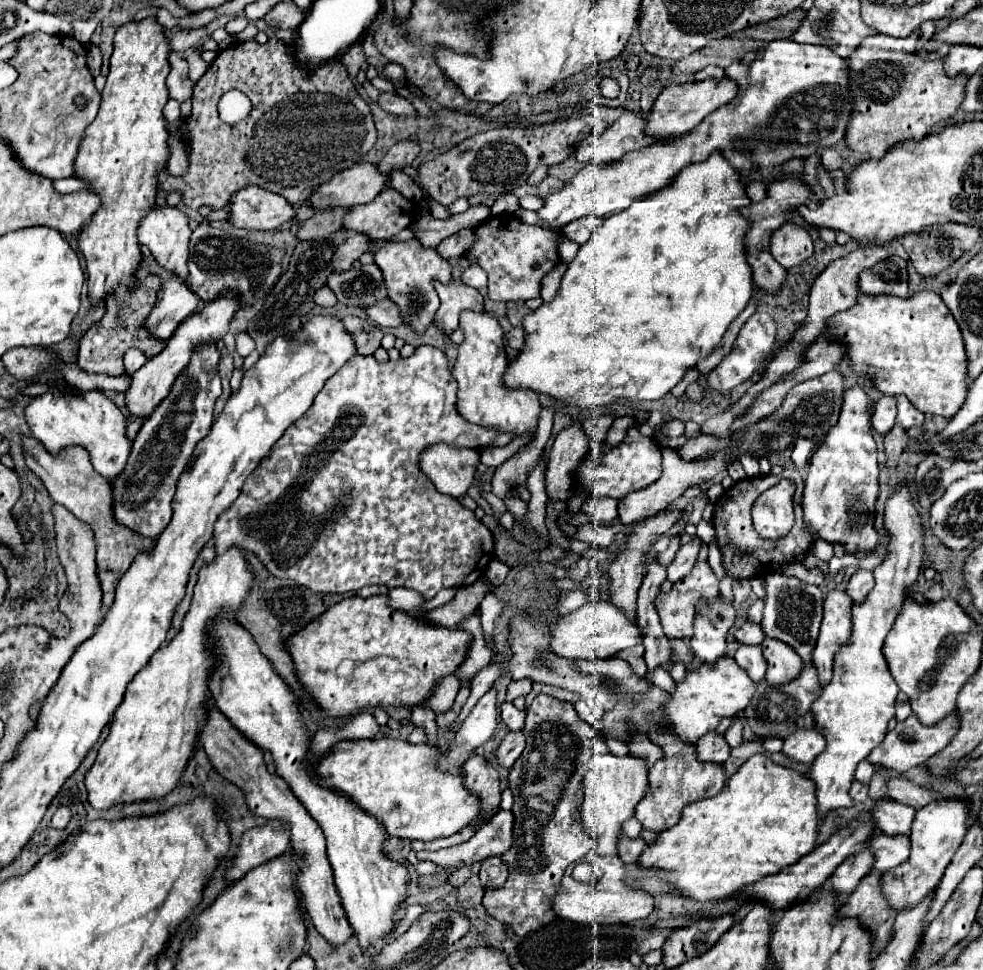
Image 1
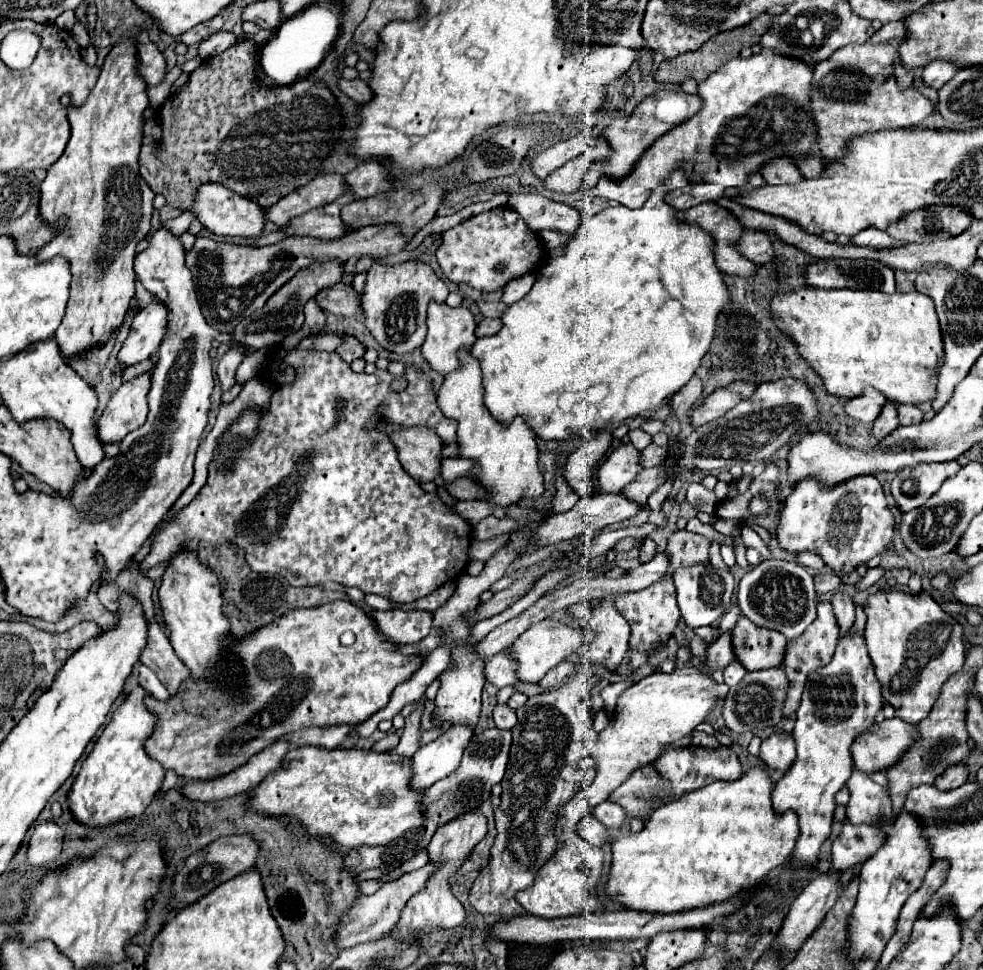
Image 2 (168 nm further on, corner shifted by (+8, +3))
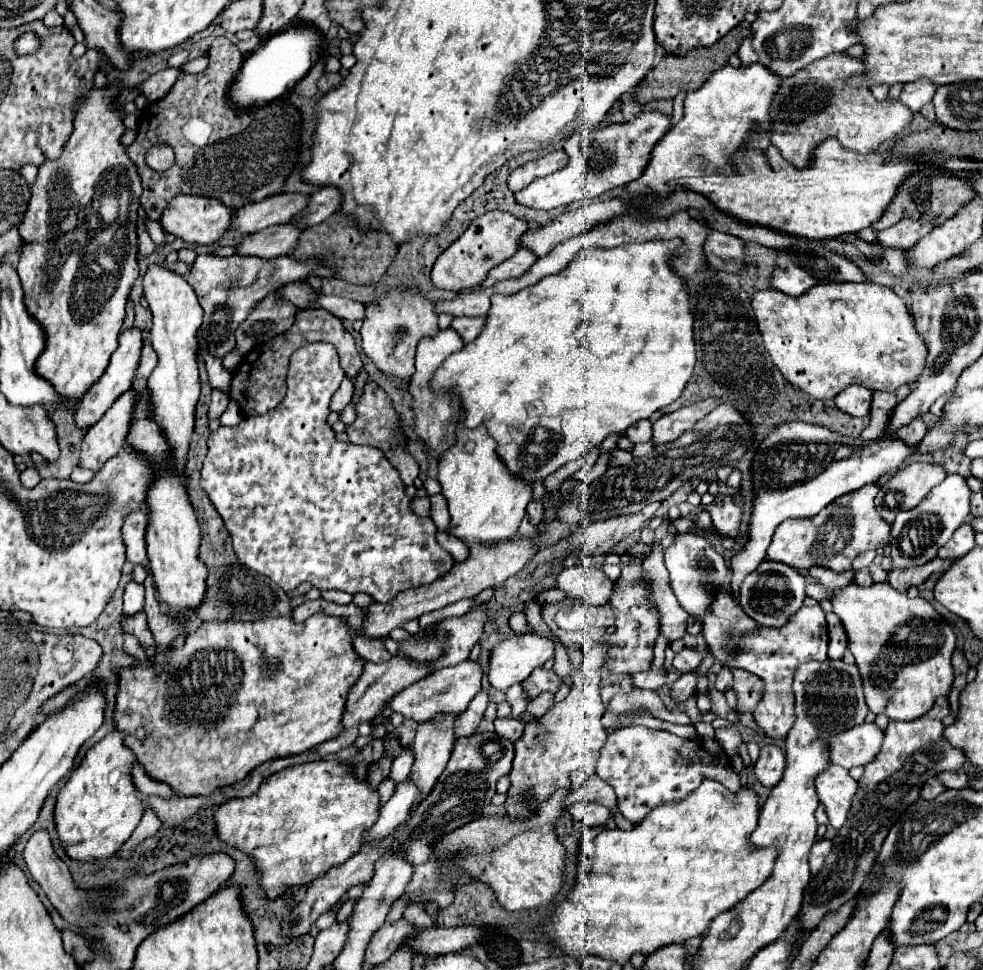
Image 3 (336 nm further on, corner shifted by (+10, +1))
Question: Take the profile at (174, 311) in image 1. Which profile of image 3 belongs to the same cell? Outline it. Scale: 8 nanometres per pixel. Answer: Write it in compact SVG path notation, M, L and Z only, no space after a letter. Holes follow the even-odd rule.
M127 328L121 336L119 336L119 348L113 352L111 362L105 370L105 374L87 390L87 394L83 396L77 412L75 412L75 422L83 428L95 424L105 412L107 408L127 390L131 390L133 378L135 378L135 370L139 366L139 358L141 358L141 348L143 348L143 330L141 328Z

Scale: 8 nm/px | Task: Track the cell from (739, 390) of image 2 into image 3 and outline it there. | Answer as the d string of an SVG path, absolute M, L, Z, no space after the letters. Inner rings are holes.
M707 398L707 400L695 402L691 406L685 406L685 408L671 412L671 414L661 416L653 424L653 442L665 444L665 442L679 438L685 430L689 430L689 426L695 426L701 418L705 418L709 412L713 412L719 404L721 402L717 398Z

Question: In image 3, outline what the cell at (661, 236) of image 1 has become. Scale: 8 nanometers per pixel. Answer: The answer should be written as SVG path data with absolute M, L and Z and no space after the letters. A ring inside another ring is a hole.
M653 240L643 244L625 244L615 248L601 248L593 246L587 250L581 250L575 254L575 258L563 268L561 272L553 276L541 278L537 284L527 286L511 296L493 296L491 310L487 316L487 324L483 332L469 344L465 344L459 352L453 352L445 358L445 362L439 366L437 374L433 376L433 388L437 390L455 390L461 396L461 406L467 412L465 426L475 428L481 422L487 422L489 434L497 440L499 458L505 460L509 472L521 474L521 478L527 478L527 482L543 480L545 476L553 474L559 466L581 458L591 446L601 444L609 434L613 432L625 432L631 424L649 418L653 412L665 408L673 400L677 400L689 382L697 356L695 356L695 338L693 338L693 310L689 306L689 286L675 272L671 266L673 258L677 256L677 250L681 248L681 240ZM535 428L545 428L549 432L533 432Z

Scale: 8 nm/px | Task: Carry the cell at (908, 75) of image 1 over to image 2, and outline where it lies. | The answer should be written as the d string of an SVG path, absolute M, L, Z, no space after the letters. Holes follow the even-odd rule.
M845 46L839 48L831 58L813 66L811 78L811 116L815 116L815 126L819 130L819 152L823 162L831 162L843 156L843 148L851 140L851 136L861 136L865 132L881 132L881 130L899 130L899 128L915 128L919 126L931 112L933 104L919 94L915 88L907 88L901 92L895 84L895 78L887 78L881 72L881 62L875 56L865 54L863 46Z

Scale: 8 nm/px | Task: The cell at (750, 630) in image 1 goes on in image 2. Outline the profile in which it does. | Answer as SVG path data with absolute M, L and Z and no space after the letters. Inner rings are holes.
M727 632L717 642L709 644L703 664L709 668L709 672L715 672L715 670L723 670L731 660L735 660L735 654L731 648L731 636Z

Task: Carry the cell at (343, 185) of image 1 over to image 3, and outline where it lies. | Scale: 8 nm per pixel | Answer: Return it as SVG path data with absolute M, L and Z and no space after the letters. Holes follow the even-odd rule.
M277 194L269 196L261 202L255 202L253 206L245 206L245 210L235 212L235 224L231 228L253 234L259 230L265 230L273 224L285 224L295 214L305 210L309 204L309 194Z

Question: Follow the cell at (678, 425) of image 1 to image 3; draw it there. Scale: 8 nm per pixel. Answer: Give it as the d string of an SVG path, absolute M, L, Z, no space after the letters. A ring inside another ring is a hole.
M639 420L639 422L635 422L633 426L629 426L627 428L627 432L625 432L625 436L631 440L631 442L647 442L647 440L651 440L651 432L653 432L653 424L649 422L649 420Z

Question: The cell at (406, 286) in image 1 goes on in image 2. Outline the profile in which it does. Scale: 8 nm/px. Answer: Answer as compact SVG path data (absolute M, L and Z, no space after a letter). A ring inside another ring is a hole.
M425 262L403 264L373 264L367 272L361 308L365 316L365 328L373 334L377 344L395 354L409 354L421 348L427 332L427 306L431 300L443 304L449 290L441 278Z

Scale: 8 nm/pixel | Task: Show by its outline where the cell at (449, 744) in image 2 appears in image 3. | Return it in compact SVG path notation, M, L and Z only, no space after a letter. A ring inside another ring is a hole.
M405 778L403 782L399 782L395 786L395 794L389 798L389 802L383 804L379 820L375 822L375 828L369 830L369 834L365 836L365 842L375 842L387 836L397 824L401 824L407 818L411 806L417 804L419 798L421 790L413 778Z

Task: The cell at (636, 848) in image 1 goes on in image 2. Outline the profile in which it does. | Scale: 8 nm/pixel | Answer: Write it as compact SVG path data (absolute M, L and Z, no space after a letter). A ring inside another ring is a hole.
M587 814L579 826L577 826L577 834L587 840L591 846L603 846L603 842L607 840L607 828L599 822L593 820L593 814Z

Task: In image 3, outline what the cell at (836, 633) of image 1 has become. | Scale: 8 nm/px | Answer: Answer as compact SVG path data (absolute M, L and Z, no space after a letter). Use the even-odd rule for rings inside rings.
M819 604L803 606L797 614L793 614L793 622L783 626L781 630L765 630L761 628L757 634L749 634L749 638L741 640L741 654L733 658L733 662L725 662L729 668L743 668L747 672L757 674L765 682L765 698L757 712L753 712L755 722L767 732L771 738L785 738L789 728L793 726L793 672L801 662L809 660L825 660L827 658L827 626L825 612Z

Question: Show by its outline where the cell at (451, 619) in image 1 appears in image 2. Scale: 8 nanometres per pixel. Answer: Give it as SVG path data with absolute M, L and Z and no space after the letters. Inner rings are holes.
M367 610L367 614L377 624L379 632L393 644L409 644L423 640L431 630L431 612L421 610Z

